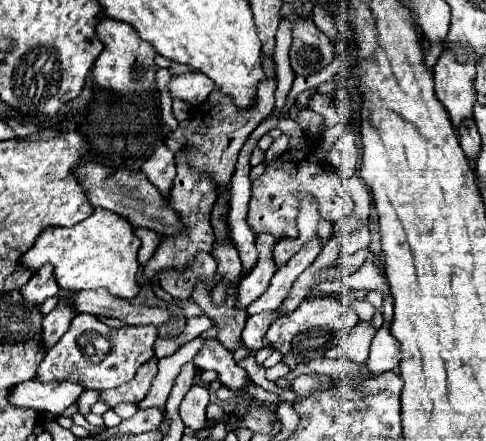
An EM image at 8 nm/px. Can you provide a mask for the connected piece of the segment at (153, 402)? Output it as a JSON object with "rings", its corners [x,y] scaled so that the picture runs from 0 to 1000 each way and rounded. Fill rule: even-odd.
{"rings":[[[430,746],[414,764],[377,782],[360,805],[327,814],[327,844],[313,864],[302,900],[294,909],[286,909],[286,918],[282,918],[286,927],[302,927],[302,923],[340,927],[340,909],[348,900],[348,887],[356,878],[356,864],[360,864],[368,837],[405,805],[405,791],[414,791],[414,782],[418,782],[418,764],[442,764],[442,755]]]}

